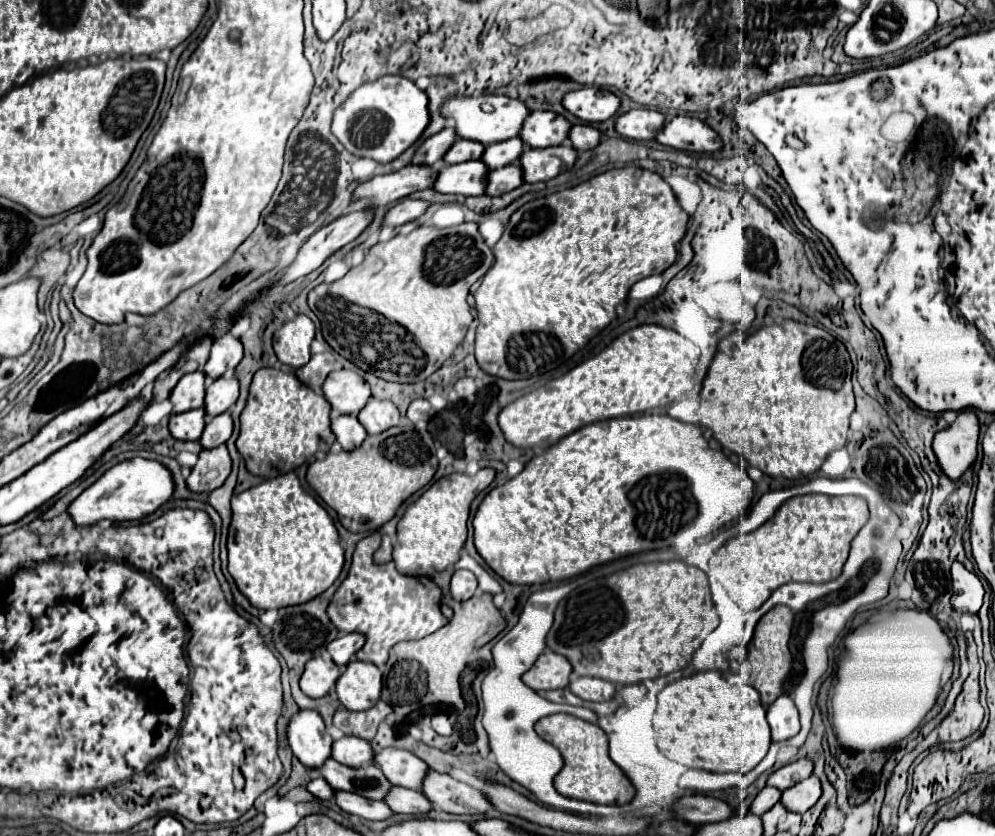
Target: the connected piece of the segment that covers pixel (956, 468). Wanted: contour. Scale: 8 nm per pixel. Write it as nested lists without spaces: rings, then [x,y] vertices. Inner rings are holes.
[[[959,412],[957,420],[935,434],[933,452],[937,456],[939,468],[947,474],[949,480],[957,482],[967,472],[967,468],[977,458],[977,438],[979,422],[975,412]]]

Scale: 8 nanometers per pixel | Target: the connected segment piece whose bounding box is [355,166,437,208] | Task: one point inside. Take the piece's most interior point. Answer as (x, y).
(385, 189)

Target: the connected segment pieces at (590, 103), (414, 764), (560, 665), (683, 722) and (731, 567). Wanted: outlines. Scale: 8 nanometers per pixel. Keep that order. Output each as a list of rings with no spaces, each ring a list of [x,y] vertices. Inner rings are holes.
[[[597,86],[573,90],[563,98],[563,106],[585,122],[603,122],[617,114],[621,98]]]
[[[385,748],[377,752],[375,764],[379,764],[391,784],[411,790],[421,790],[421,782],[425,782],[425,774],[429,772],[425,760],[421,760],[413,752],[397,748]]]
[[[547,650],[537,658],[531,670],[523,674],[523,682],[531,690],[555,690],[565,688],[569,684],[569,676],[571,664],[563,656]]]
[[[707,670],[687,678],[679,678],[667,684],[657,694],[657,710],[653,714],[653,728],[657,732],[659,750],[687,768],[701,768],[709,772],[741,772],[753,770],[767,754],[771,744],[771,728],[765,718],[765,708],[759,700],[759,692],[745,682],[739,674]]]
[[[795,496],[777,514],[749,534],[727,540],[711,558],[711,576],[723,584],[743,610],[757,610],[785,582],[827,582],[841,574],[849,544],[869,520],[867,502],[859,496]],[[785,572],[785,574],[775,574]],[[779,584],[779,586],[775,586]]]

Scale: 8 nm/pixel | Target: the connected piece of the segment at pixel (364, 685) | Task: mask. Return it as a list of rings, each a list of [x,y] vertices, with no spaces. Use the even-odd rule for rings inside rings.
[[[351,660],[337,680],[339,702],[347,710],[367,710],[379,700],[381,670],[371,662]]]

